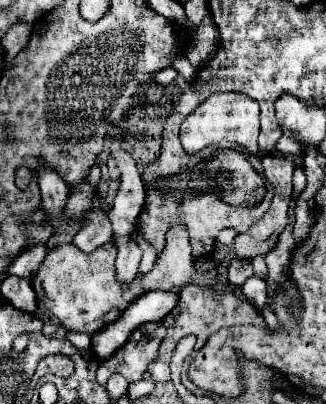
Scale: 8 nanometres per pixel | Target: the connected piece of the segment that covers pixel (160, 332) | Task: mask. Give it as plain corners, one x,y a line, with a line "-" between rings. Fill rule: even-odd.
142,323
132,331
128,341
106,361
100,363
96,381
98,385
106,387
110,375
120,373
128,383
140,381
148,363
156,359
158,347
166,335
166,327
158,323

